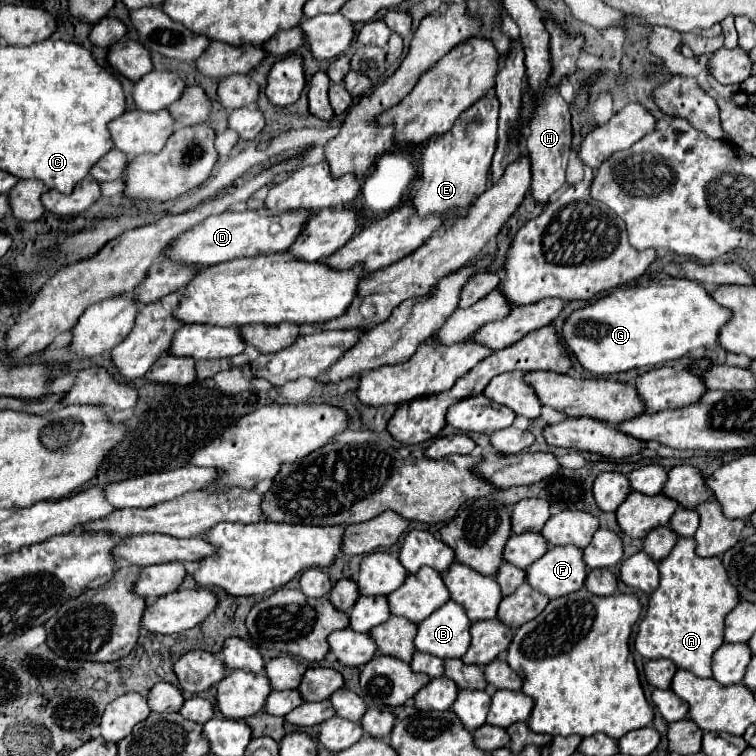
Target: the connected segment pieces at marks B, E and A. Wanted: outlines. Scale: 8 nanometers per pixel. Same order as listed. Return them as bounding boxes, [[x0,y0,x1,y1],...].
[[414,601,470,659],[412,95,498,221],[636,537,740,677]]

